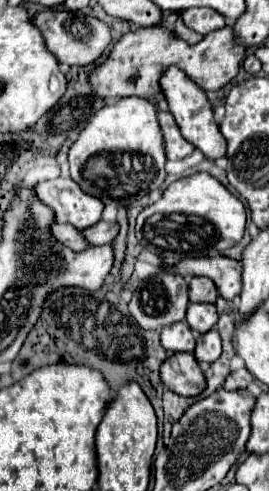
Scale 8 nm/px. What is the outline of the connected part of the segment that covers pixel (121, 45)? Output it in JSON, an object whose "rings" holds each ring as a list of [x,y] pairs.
{"rings":[[[164,25],[138,27],[136,31],[122,35],[122,39],[112,47],[108,59],[88,75],[88,81],[94,93],[106,101],[128,95],[152,99],[158,93],[162,93],[160,77],[168,67],[174,65],[180,71],[184,71],[188,79],[192,79],[200,89],[218,91],[236,77],[240,63],[244,61],[244,55],[246,49],[234,41],[232,25],[208,33],[198,45],[188,45],[184,39],[180,39],[174,31],[166,29]]]}

